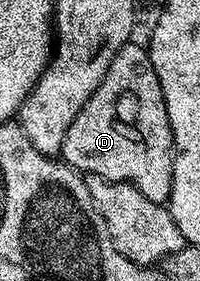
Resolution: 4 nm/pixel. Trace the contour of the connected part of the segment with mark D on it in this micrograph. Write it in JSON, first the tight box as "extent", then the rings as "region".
{"extent":[60,42,173,205],"region":[[[136,42],[124,44],[115,54],[111,66],[107,66],[107,74],[103,74],[103,82],[87,98],[83,110],[71,122],[67,130],[67,138],[63,138],[60,159],[70,168],[76,168],[86,177],[98,176],[115,182],[133,184],[143,194],[143,198],[151,198],[151,202],[168,205],[173,181],[173,135],[171,122],[167,118],[167,106],[163,102],[163,90],[159,86],[159,74],[155,74],[155,66],[151,66],[151,58],[144,47]]]}

